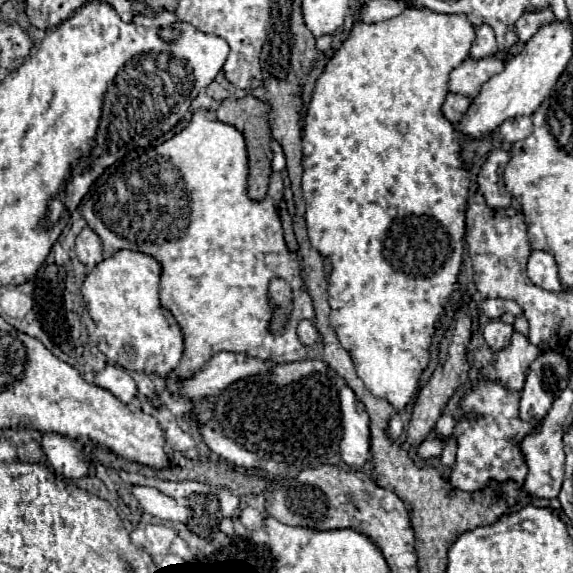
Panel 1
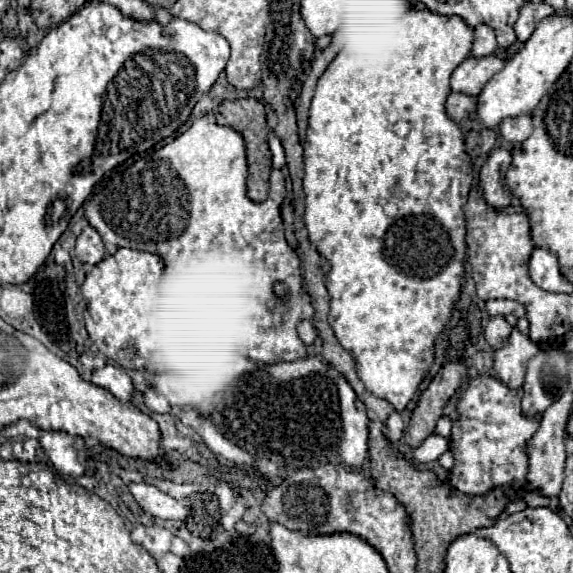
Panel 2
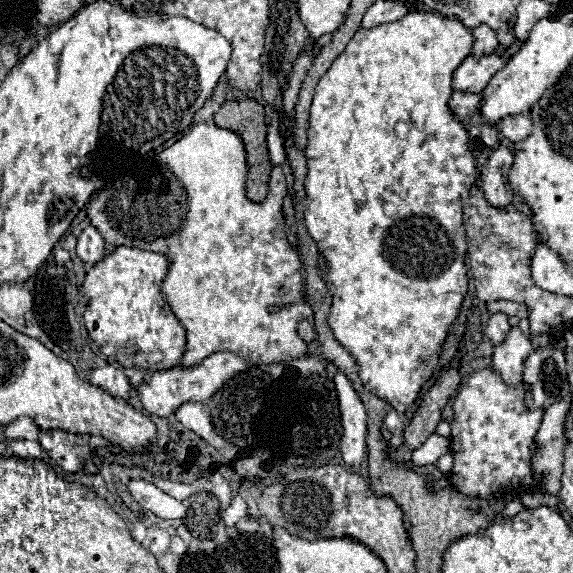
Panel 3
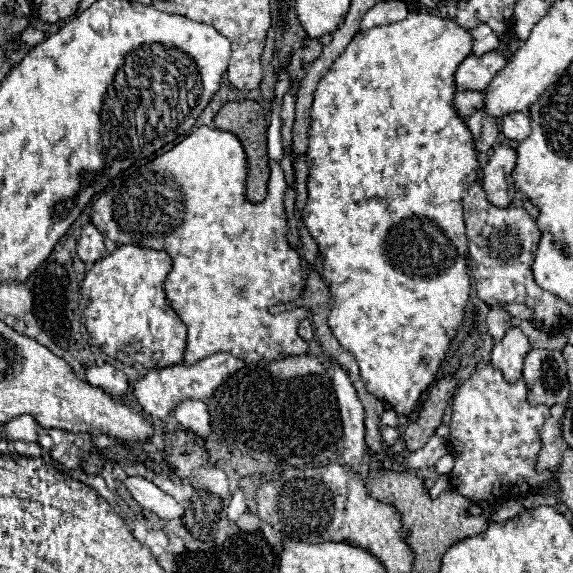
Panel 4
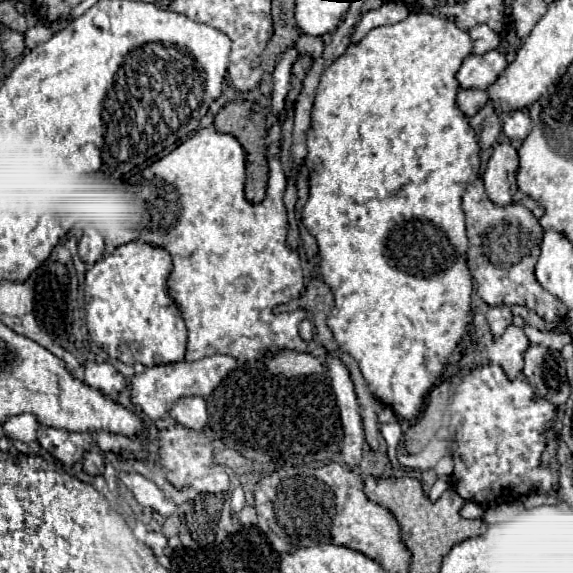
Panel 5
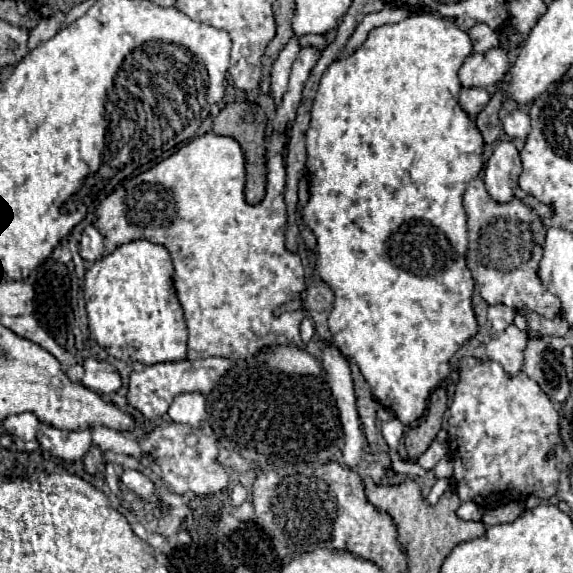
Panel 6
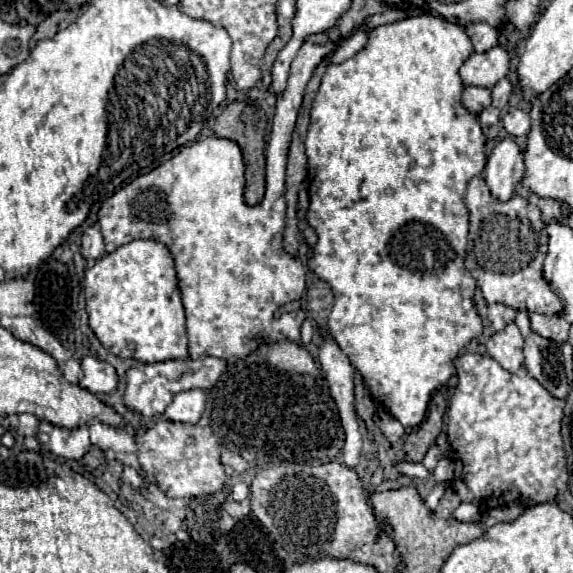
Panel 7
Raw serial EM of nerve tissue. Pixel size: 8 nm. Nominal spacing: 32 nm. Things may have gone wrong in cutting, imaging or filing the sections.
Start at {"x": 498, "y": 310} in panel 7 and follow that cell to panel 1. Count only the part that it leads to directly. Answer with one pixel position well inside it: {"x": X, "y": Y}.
{"x": 497, "y": 335}

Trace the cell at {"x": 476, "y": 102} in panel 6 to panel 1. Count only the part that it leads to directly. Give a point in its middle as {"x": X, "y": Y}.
{"x": 454, "y": 108}

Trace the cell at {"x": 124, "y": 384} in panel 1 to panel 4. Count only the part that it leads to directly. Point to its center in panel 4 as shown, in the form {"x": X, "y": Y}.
{"x": 107, "y": 376}

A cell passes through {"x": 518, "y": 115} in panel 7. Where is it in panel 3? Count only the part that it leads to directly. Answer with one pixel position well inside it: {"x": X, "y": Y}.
{"x": 517, "y": 128}

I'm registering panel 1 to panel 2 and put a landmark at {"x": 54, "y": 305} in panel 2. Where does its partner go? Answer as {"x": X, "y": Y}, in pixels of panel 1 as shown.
{"x": 54, "y": 305}

